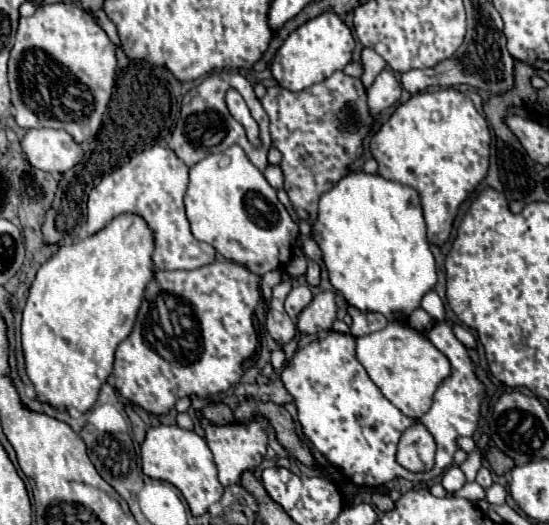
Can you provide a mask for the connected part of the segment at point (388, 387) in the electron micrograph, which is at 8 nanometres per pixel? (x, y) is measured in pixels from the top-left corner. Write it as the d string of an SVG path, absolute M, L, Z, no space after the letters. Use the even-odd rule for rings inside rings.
M388 323L376 333L358 337L356 353L358 361L380 387L384 397L390 399L404 415L414 419L420 419L430 409L434 391L452 371L446 355L438 351L424 333L416 331L408 323Z

